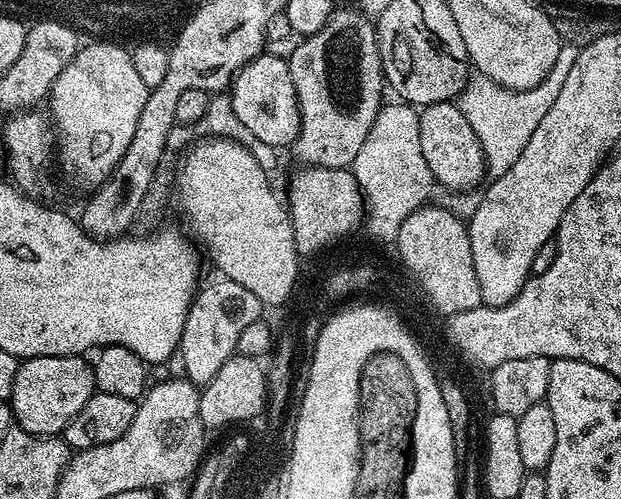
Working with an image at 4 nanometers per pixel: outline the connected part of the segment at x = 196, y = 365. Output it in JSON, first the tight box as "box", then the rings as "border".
{"box":[179,277,263,385],"border":[[[217,277],[214,283],[209,283],[194,294],[193,304],[189,307],[187,321],[183,325],[179,360],[184,378],[192,383],[204,385],[223,369],[225,362],[235,354],[237,342],[247,325],[258,322],[262,318],[263,305],[251,289],[243,289],[239,281],[231,281]]]}

